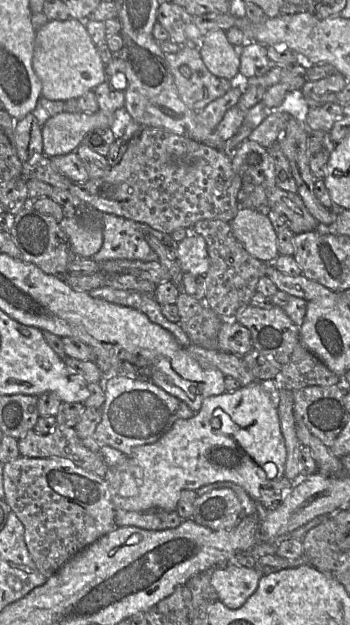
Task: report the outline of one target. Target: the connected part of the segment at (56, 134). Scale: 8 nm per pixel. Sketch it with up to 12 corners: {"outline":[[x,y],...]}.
{"outline":[[62,112],[42,125],[43,153],[75,152],[119,115]]}

